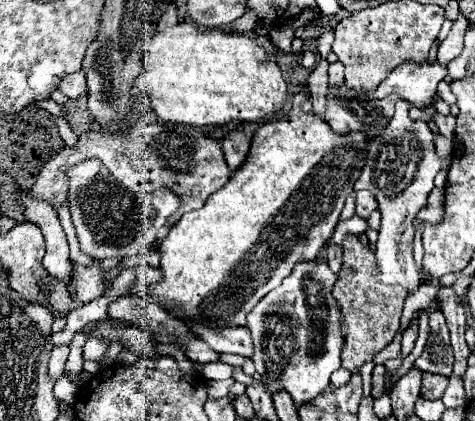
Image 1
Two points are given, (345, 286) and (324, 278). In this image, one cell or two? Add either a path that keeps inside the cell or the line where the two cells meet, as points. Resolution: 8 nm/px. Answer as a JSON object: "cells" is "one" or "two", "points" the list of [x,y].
{"cells":"two","points":[[337,275],[332,294],[335,296],[341,310],[341,321],[345,338],[345,346],[341,353],[341,366]]}

